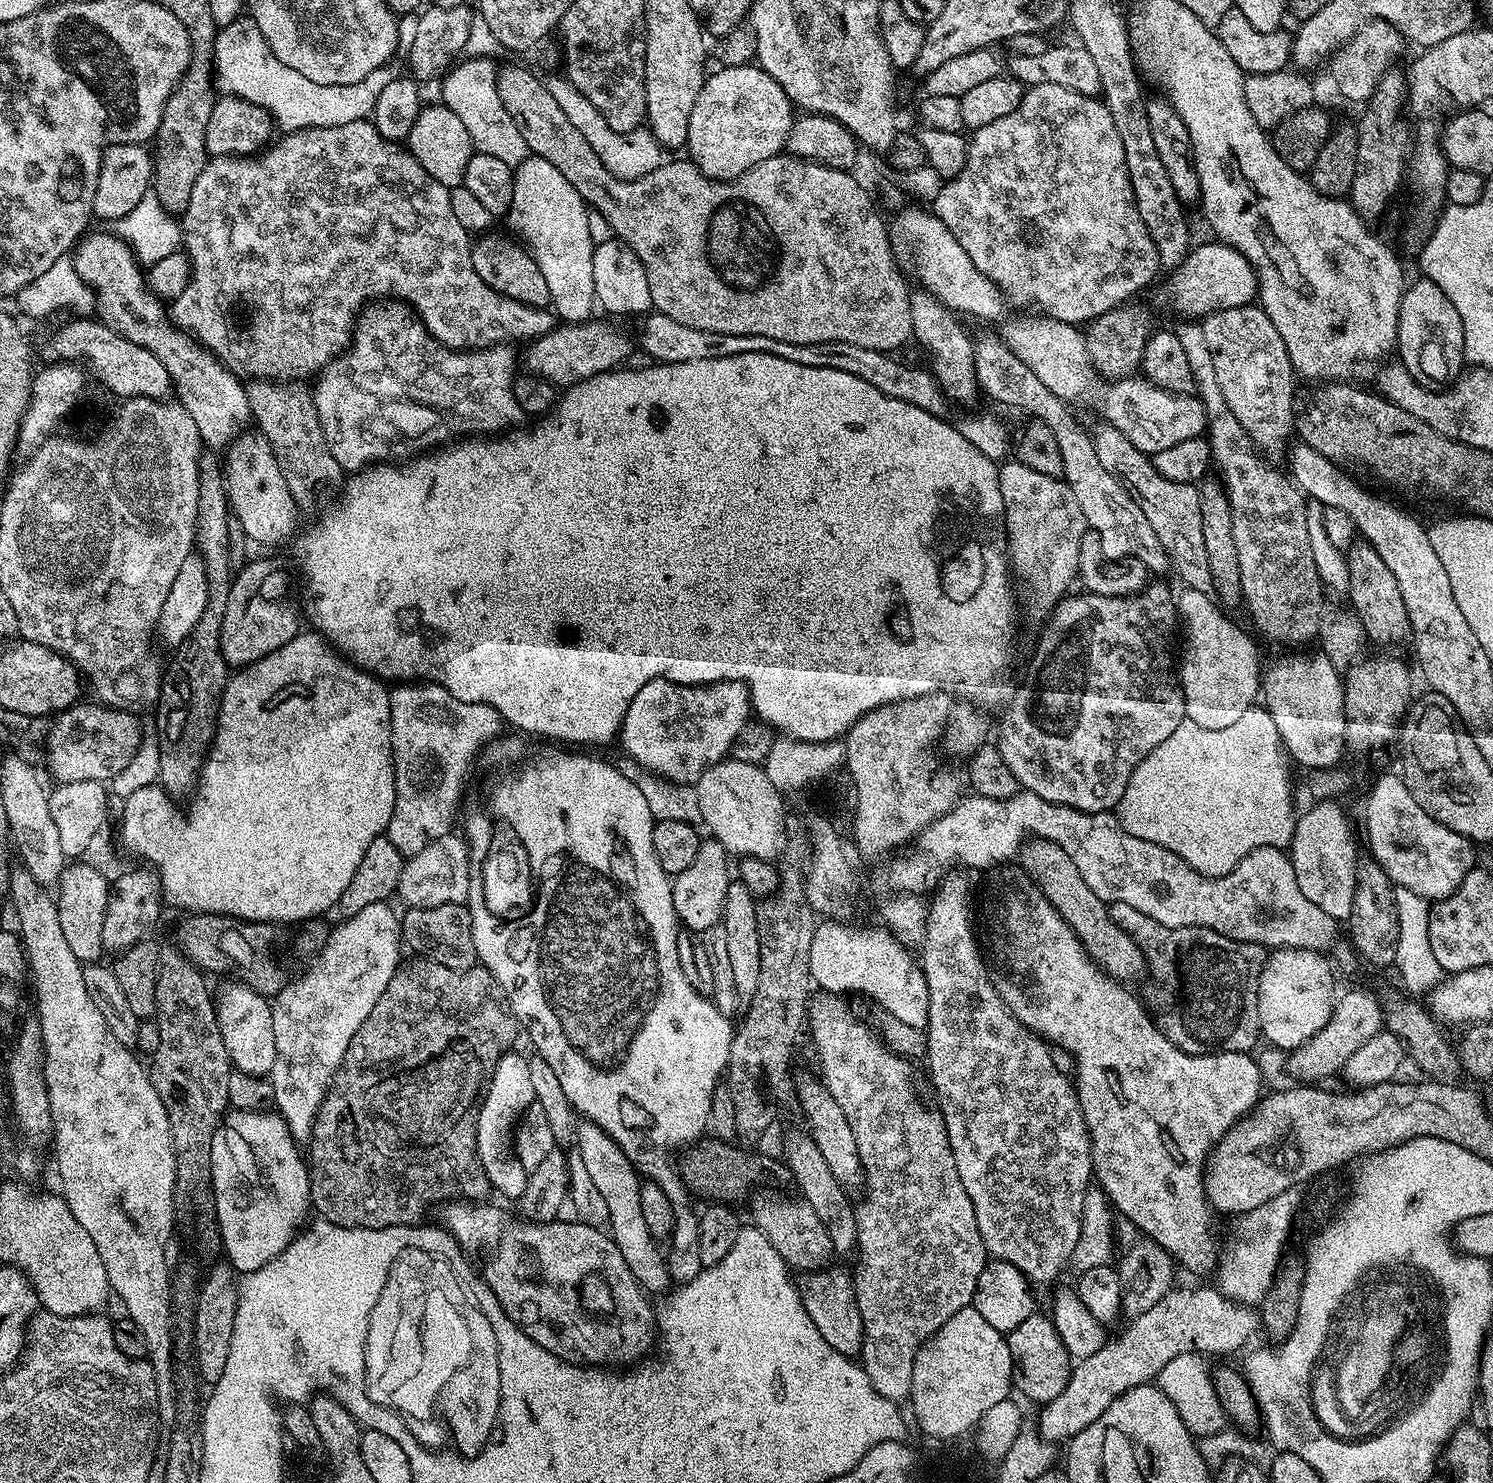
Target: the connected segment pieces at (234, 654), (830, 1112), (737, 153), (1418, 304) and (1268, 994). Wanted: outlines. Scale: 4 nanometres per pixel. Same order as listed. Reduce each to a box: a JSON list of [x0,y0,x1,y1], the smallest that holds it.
[[222,560,302,670],[796,1079,864,1194],[686,63,794,180],[1396,278,1465,386],[1258,948,1338,1050]]

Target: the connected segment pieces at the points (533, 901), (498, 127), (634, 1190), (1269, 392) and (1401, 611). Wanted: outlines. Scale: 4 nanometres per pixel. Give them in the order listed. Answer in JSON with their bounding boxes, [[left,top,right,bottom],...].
[[478,816,540,928],[441,57,530,168],[574,1123,670,1293],[1202,306,1294,453],[1346,538,1412,644]]

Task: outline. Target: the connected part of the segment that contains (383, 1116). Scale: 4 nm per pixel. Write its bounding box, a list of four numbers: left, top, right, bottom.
[310,958,518,1228]

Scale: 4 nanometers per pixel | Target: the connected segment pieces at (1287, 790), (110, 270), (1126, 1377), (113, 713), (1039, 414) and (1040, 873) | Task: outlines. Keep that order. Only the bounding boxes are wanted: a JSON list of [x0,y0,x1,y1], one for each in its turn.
[[1118,706,1298,877],[70,231,252,454],[1038,1287,1263,1446],[44,702,144,784],[974,335,1170,573],[1018,838,1146,982]]

